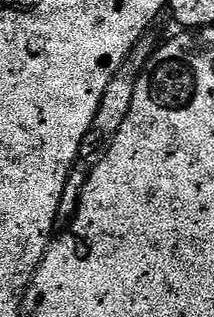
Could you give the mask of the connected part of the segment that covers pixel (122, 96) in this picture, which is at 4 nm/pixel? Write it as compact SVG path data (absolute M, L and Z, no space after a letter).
M149 34L141 38L134 46L134 50L130 50L126 62L122 62L118 74L114 74L114 78L110 78L110 86L106 86L106 94L102 94L102 102L98 102L98 114L94 114L94 122L78 150L76 164L72 167L71 174L68 175L66 190L62 194L62 202L60 203L61 221L71 221L72 217L75 216L80 195L86 186L86 178L94 170L94 166L98 166L98 162L104 156L104 149L118 134L118 130L122 130L122 122L126 122L126 114L130 114L130 106L134 102L134 90L138 78L144 73L144 68L148 65L148 59L156 53L158 40L155 40L154 36Z

